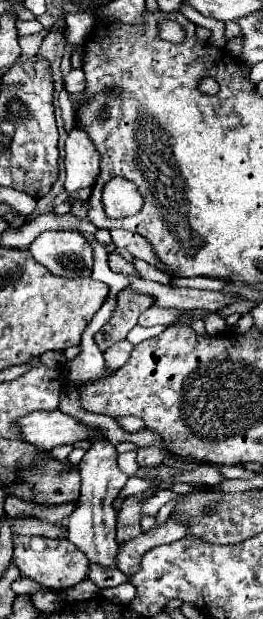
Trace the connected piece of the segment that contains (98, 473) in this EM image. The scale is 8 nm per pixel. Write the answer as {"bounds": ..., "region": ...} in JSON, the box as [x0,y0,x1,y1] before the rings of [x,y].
{"bounds":[68,436,128,568],"region":[[[96,436],[92,440],[92,448],[78,464],[82,474],[82,488],[80,488],[80,498],[76,500],[76,510],[68,516],[68,540],[76,544],[92,564],[98,564],[102,568],[116,568],[118,542],[116,542],[114,500],[128,480],[128,476],[120,472],[116,456],[118,456],[116,448],[104,436]]]}

